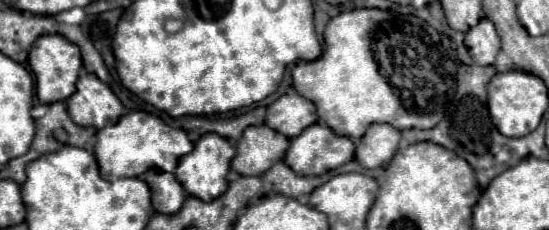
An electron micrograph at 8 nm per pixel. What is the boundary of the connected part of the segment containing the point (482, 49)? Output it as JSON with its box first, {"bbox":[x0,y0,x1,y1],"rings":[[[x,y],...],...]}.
{"bbox":[465,18,499,66],"rings":[[[483,18],[465,36],[465,46],[479,66],[495,64],[499,54],[499,36],[491,20]]]}

